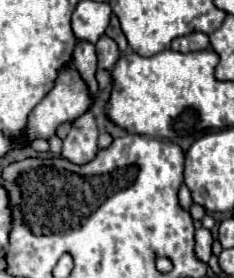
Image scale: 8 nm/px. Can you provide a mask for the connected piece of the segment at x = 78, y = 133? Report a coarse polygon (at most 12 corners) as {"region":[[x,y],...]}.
{"region":[[93,107],[73,121],[63,139],[65,159],[89,163],[99,131]]}

